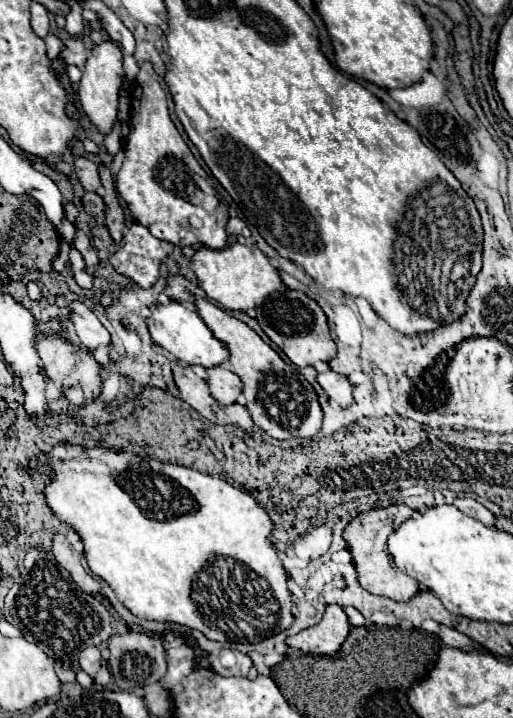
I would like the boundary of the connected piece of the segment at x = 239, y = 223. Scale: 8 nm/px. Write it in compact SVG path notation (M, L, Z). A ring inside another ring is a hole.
M231 218L229 224L227 224L227 232L233 234L233 236L245 236L245 238L251 236L247 224L245 224L241 218Z

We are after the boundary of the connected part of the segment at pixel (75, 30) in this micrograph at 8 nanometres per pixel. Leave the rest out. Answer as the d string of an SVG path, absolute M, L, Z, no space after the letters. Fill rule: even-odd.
M71 8L71 12L67 14L67 24L65 24L65 30L73 36L81 34L83 32L83 18L81 18L81 8Z

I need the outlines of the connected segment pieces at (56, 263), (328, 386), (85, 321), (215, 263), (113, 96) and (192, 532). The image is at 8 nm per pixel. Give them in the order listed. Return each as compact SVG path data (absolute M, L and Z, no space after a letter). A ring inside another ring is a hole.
M61 240L61 242L59 242L59 254L57 254L55 260L53 260L53 270L63 272L63 268L67 266L67 262L69 262L69 246L67 246L65 240Z
M333 370L319 372L317 382L323 386L323 390L331 396L333 402L341 406L349 406L353 402L353 384L343 376Z
M73 302L69 320L73 322L73 328L75 328L81 344L89 352L95 352L99 346L105 346L105 348L111 346L111 334L85 304Z
M239 242L213 250L213 248L199 248L191 258L191 270L195 272L199 286L205 290L207 298L221 304L225 310L253 310L257 308L269 294L277 292L281 286L281 278L277 268L271 266L269 258L257 248L243 246Z
M105 40L97 46L93 46L87 62L85 62L85 70L83 70L83 78L79 82L79 98L81 98L81 106L85 110L85 114L91 118L91 122L105 134L111 130L111 126L115 124L117 118L117 98L119 98L119 88L123 84L123 52L121 48L111 42Z
M53 446L49 454L41 454L37 460L33 460L35 470L43 470L45 464L53 466L53 476L51 484L45 488L45 500L51 506L51 510L57 514L59 520L67 522L73 526L75 532L79 532L83 544L85 544L85 556L89 562L89 568L93 574L101 576L117 594L117 598L129 608L131 614L143 620L155 620L155 622L175 622L193 630L199 630L205 634L209 640L215 642L249 642L257 644L265 638L271 638L293 624L293 614L291 614L291 592L287 588L287 572L279 560L279 552L269 540L275 524L271 522L269 514L255 502L253 496L247 492L241 492L239 488L233 488L225 480L209 474L201 474L197 470L185 468L185 466L173 466L173 464L163 464L151 458L139 458L135 454L127 452L113 452L109 448L83 448L83 446ZM209 568L209 580L201 580L201 574Z

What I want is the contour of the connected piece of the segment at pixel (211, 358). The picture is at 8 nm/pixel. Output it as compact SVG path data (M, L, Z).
M172 301L169 304L153 306L151 310L153 312L147 318L151 338L171 356L175 356L177 360L185 360L189 364L201 364L205 368L215 368L227 362L227 348L223 348L223 342L215 338L215 334L207 328L207 324L203 324L203 318L197 314L193 303Z

